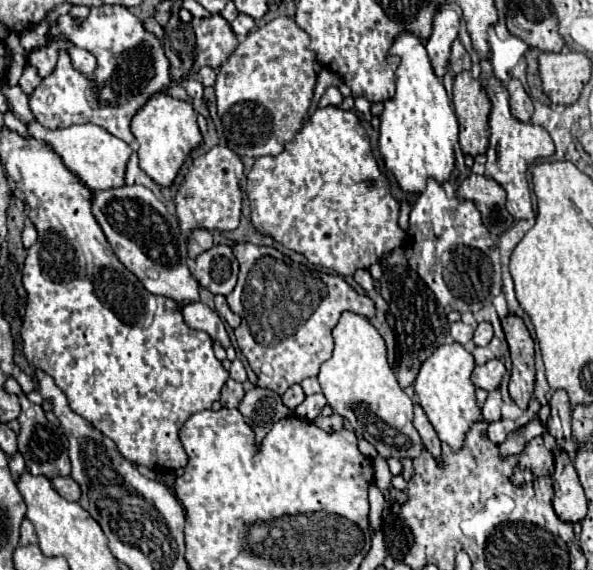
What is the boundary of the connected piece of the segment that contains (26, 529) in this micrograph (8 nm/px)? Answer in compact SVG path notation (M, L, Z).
M23 519L23 523L21 523L21 545L29 545L29 543L37 543L37 533L35 533L31 521Z

